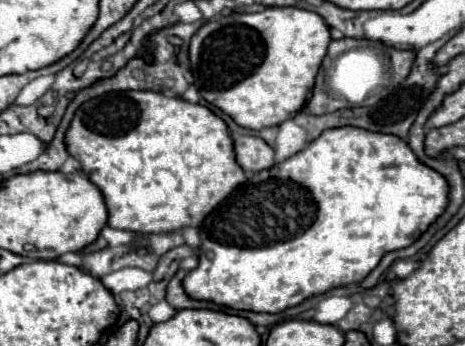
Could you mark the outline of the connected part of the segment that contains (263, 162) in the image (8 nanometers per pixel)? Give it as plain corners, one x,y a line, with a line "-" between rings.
255,135
233,137
235,159
245,173
257,173
273,167
273,149

